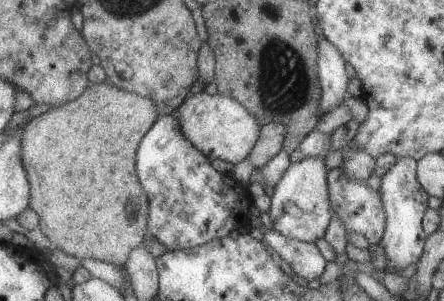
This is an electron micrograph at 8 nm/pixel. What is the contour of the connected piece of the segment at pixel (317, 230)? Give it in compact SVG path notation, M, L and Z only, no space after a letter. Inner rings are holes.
M307 156L302 160L290 162L283 171L279 181L274 185L270 197L268 215L271 219L272 228L283 237L302 242L314 242L324 237L329 221L333 213L330 211L330 199L326 182L328 167L325 165L323 156ZM285 202L293 203L299 209L299 215L289 215L283 211Z

